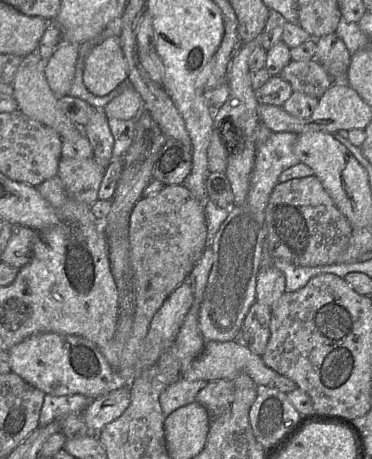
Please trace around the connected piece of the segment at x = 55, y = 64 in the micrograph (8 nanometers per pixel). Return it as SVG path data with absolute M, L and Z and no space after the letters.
M60 43L49 60L43 64L46 81L56 97L67 96L74 76L78 47Z

